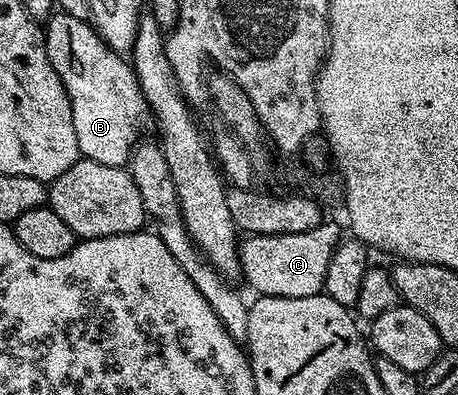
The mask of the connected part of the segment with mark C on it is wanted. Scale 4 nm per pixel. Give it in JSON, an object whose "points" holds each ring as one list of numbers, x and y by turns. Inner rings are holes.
{"points":[[321,224,301,234,261,234,244,236,239,246,239,268,247,280,264,297,301,299,323,292,329,259,339,245,341,234,335,225]]}

